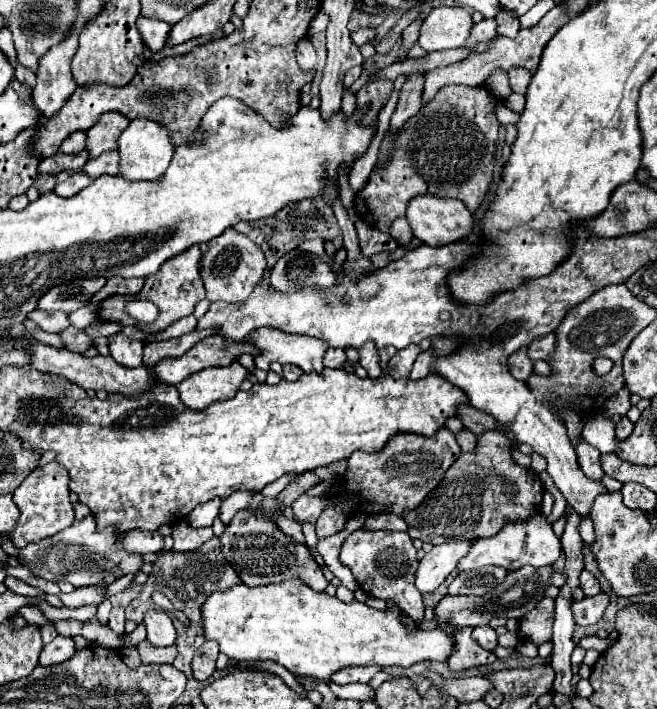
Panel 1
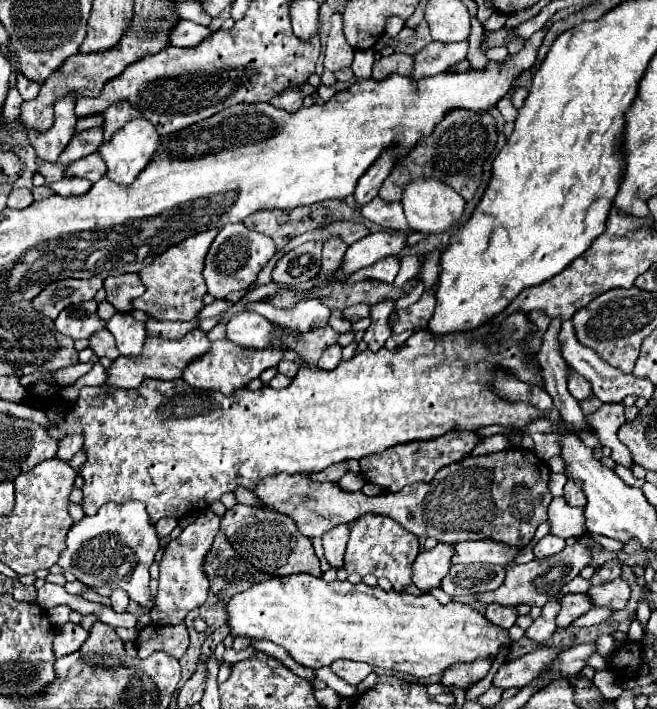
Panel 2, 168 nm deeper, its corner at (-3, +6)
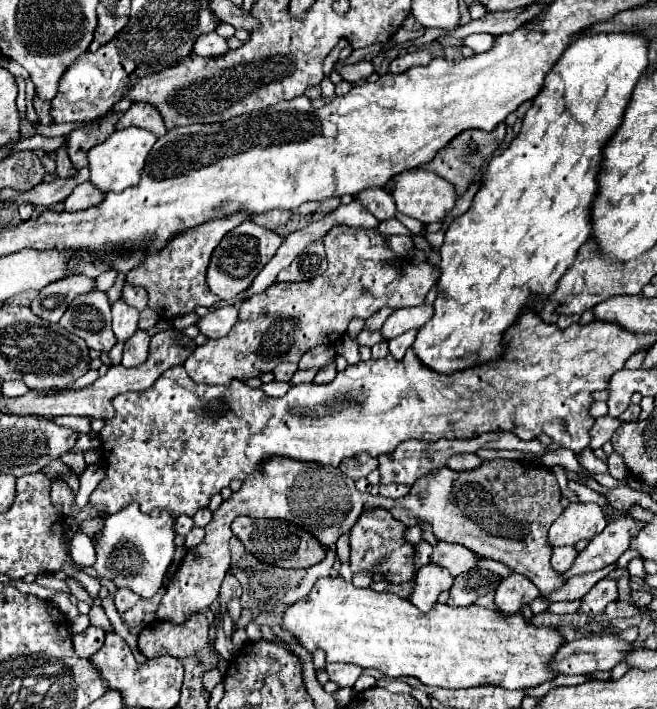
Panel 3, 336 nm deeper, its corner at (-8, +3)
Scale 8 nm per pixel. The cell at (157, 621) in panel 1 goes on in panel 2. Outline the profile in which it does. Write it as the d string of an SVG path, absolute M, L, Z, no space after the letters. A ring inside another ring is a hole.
M140 501L128 503L108 503L92 517L84 517L80 523L72 525L66 539L66 549L58 559L64 571L72 571L78 581L90 587L106 585L110 589L124 589L130 599L140 605L150 605L150 565L156 551L160 549L160 539L156 527L150 521L146 507Z

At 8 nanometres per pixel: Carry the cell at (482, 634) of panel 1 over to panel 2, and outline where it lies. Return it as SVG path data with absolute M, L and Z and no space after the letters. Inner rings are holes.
M490 605L484 615L488 617L488 621L492 621L492 623L504 627L504 629L510 629L516 623L516 617L518 617L516 609L506 607L506 605Z

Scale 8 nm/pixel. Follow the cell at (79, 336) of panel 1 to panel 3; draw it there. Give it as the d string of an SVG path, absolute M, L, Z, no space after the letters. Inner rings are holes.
M137 330L133 340L129 340L129 344L125 344L123 362L121 362L125 368L133 368L133 366L145 362L145 356L149 352L149 338L151 336L145 330Z

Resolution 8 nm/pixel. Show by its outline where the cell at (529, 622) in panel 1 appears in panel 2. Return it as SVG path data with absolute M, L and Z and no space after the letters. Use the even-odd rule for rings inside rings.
M576 593L576 595L566 595L562 597L562 609L556 617L556 625L558 627L568 627L572 625L572 621L576 621L580 615L588 613L594 605L592 599L588 597L588 593Z

